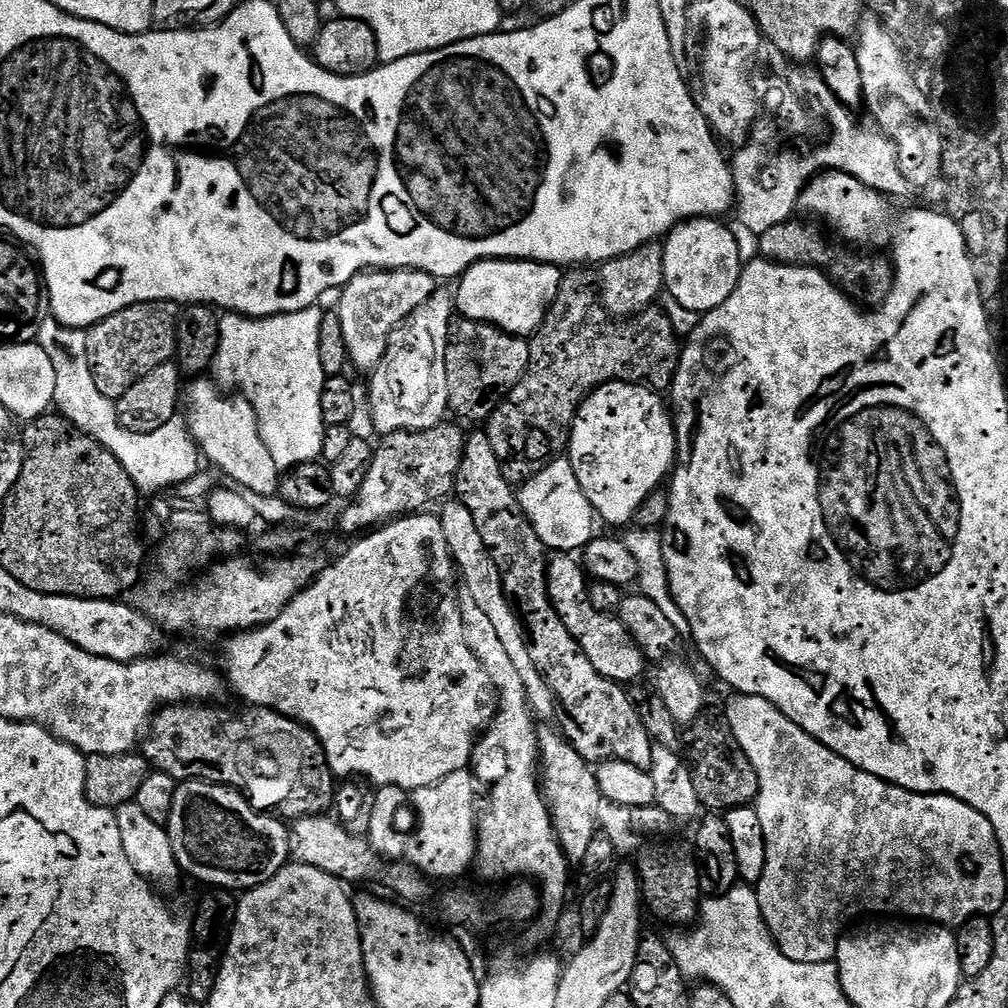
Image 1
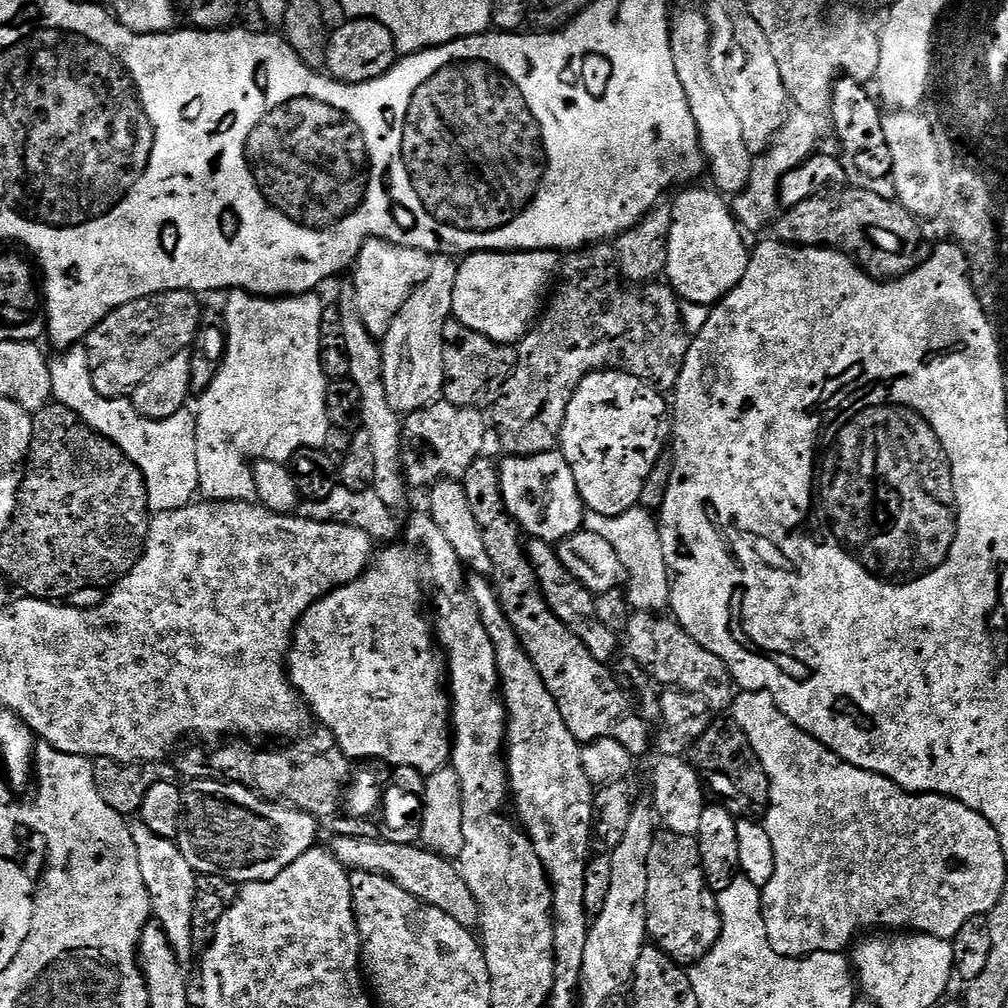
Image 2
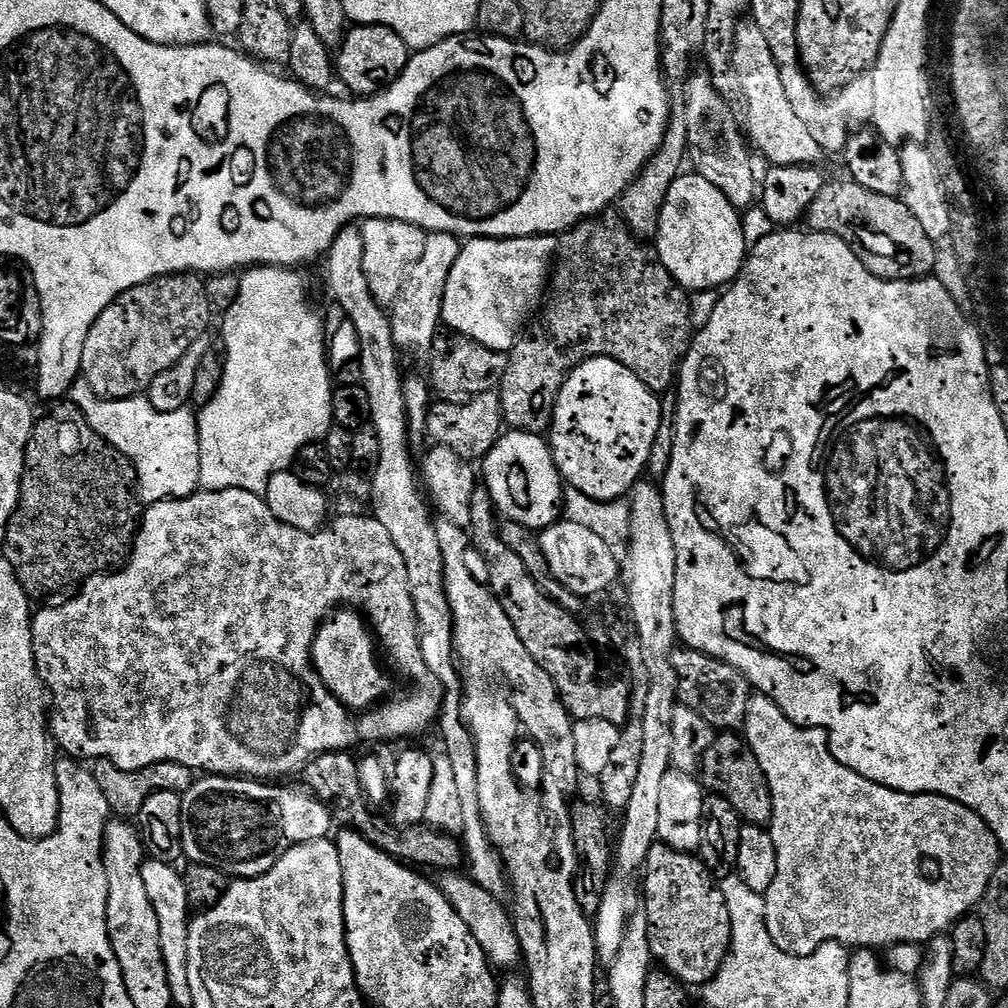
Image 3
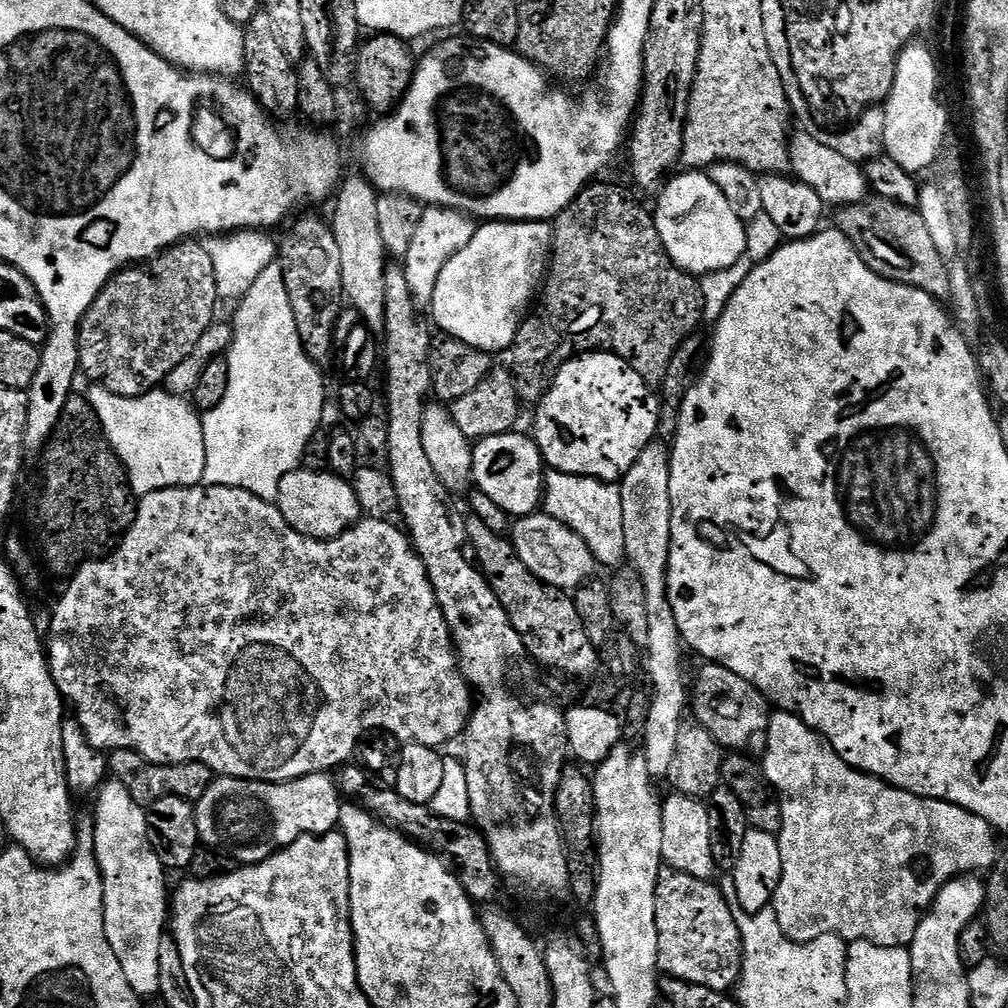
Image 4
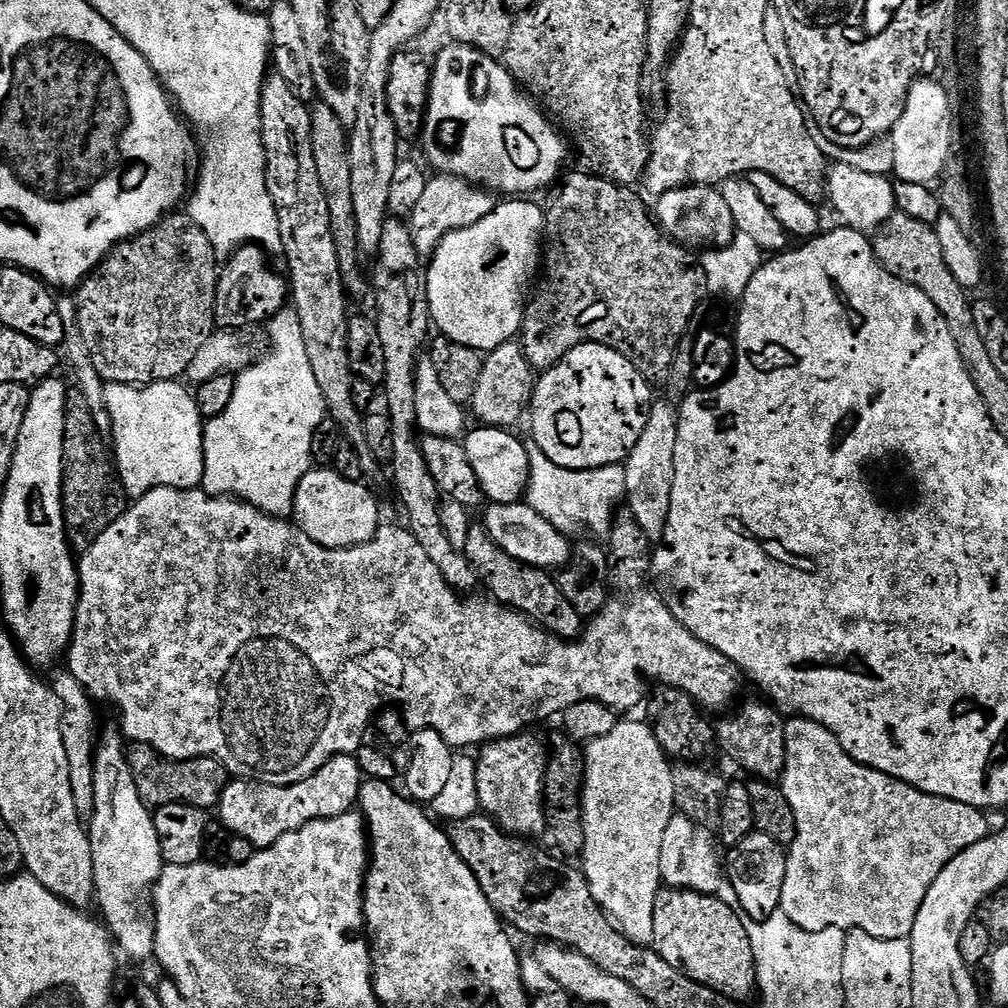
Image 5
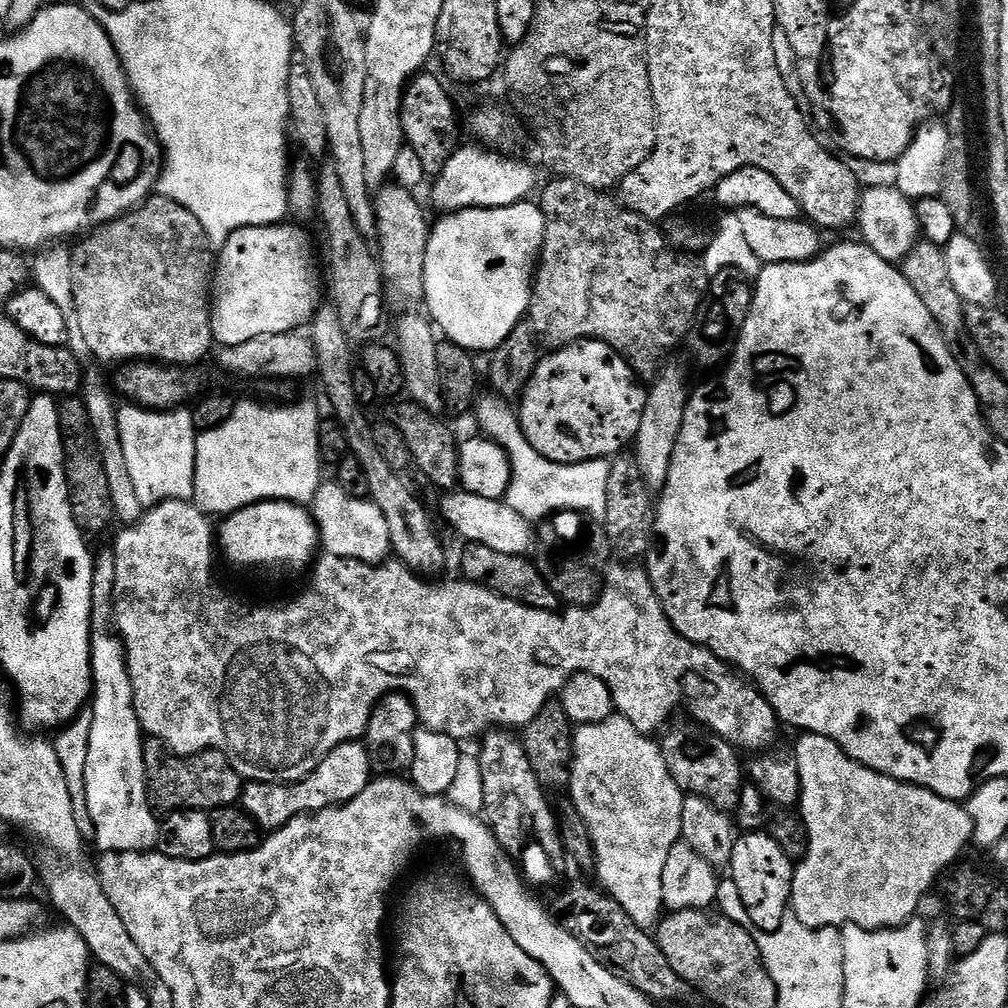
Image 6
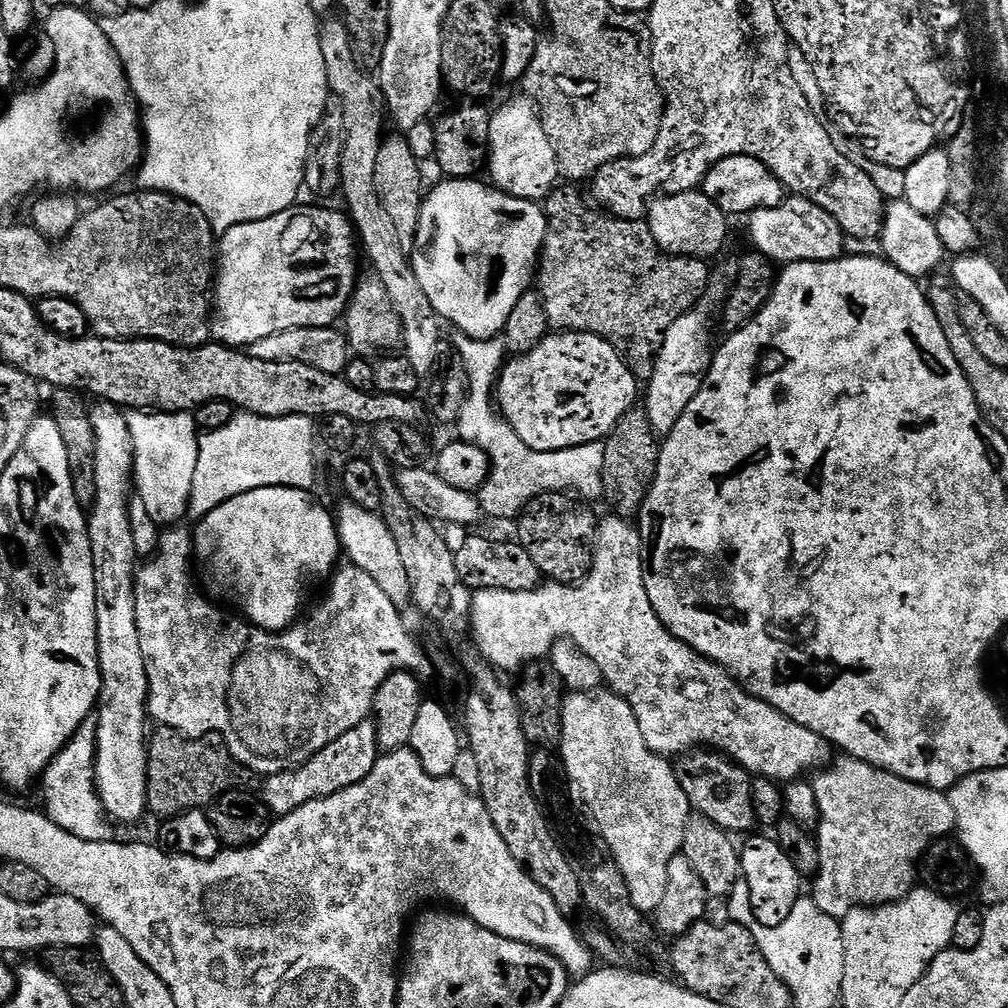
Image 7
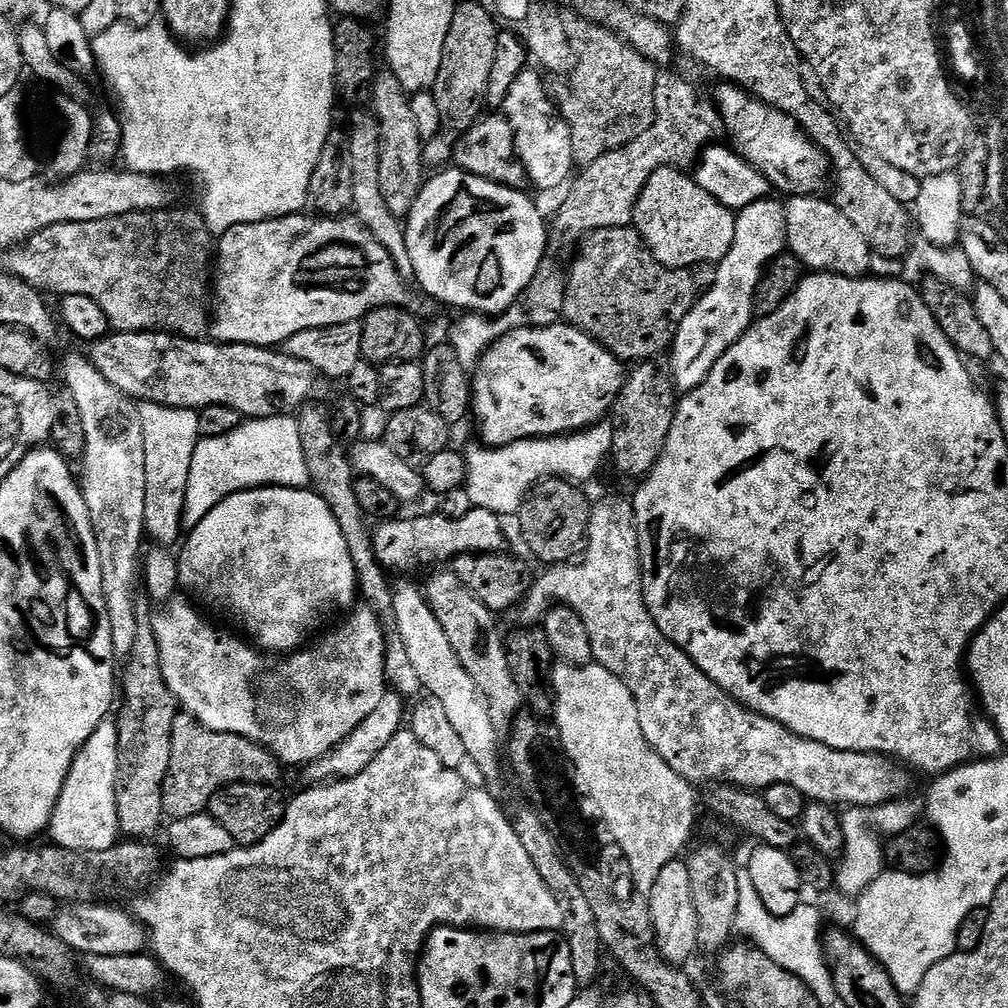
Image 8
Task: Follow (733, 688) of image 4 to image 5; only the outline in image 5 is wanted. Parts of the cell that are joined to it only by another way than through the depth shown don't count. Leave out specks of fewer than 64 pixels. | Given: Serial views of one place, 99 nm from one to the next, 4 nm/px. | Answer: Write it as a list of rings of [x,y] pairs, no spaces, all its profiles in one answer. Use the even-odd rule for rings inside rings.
[[[748,700],[740,709],[737,707],[728,714],[733,716],[726,717],[718,724],[715,739],[718,741],[719,750],[721,748],[742,771],[749,772],[749,777],[776,782],[783,776],[786,766],[786,720],[771,703],[760,700]]]

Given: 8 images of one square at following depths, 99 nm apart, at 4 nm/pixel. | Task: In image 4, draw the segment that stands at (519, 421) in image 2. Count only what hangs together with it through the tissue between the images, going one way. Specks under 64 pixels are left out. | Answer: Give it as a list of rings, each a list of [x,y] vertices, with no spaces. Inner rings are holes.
[[[593,182],[582,189],[578,195],[562,210],[552,224],[552,251],[550,253],[550,267],[547,269],[548,281],[543,281],[542,291],[538,296],[538,303],[531,309],[530,315],[521,323],[518,334],[514,338],[510,355],[512,364],[510,371],[514,378],[514,386],[518,390],[518,398],[525,405],[535,406],[540,403],[540,397],[547,392],[548,387],[554,382],[558,370],[577,354],[585,352],[613,352],[615,356],[621,356],[649,386],[660,386],[666,376],[666,370],[670,367],[670,360],[679,350],[679,346],[689,335],[695,333],[702,324],[703,296],[700,289],[700,281],[695,275],[684,272],[668,257],[662,238],[659,237],[658,226],[651,211],[643,208],[636,200],[631,200],[620,188],[612,184],[600,184]]]

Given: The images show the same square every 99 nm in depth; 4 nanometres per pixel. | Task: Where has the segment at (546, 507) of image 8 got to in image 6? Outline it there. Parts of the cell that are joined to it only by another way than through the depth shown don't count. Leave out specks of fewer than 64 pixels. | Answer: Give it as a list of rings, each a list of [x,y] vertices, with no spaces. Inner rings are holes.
[[[557,512],[539,525],[534,563],[546,578],[550,590],[554,590],[565,605],[586,608],[597,600],[604,588],[603,579],[598,577],[609,563],[608,554],[610,547],[603,527],[584,512]]]

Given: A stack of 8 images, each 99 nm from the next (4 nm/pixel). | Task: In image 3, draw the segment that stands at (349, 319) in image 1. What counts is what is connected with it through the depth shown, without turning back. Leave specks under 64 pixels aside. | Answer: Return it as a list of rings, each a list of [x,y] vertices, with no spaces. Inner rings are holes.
[[[370,218],[359,225],[362,234],[362,266],[366,270],[366,282],[370,282],[370,294],[381,306],[390,306],[400,298],[402,282],[408,271],[422,258],[429,233],[410,222],[390,218]]]

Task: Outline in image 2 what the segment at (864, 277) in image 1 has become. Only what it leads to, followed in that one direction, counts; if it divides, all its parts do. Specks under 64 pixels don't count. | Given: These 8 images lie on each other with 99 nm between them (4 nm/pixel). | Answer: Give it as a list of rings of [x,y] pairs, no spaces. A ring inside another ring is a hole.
[[[847,188],[833,191],[836,192],[833,196],[817,194],[798,202],[793,208],[783,209],[774,220],[775,239],[782,244],[802,248],[834,248],[853,258],[857,268],[879,277],[904,274],[906,270],[915,268],[922,256],[921,221],[910,215],[895,199],[887,200],[868,188]]]

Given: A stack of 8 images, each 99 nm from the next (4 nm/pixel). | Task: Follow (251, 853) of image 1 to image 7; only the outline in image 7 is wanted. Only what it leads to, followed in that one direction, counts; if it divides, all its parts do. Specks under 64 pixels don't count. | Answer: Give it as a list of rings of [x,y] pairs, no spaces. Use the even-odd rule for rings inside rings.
[[[371,719],[363,720],[358,726],[354,726],[354,730],[346,730],[342,738],[330,742],[326,750],[318,750],[318,754],[314,754],[314,758],[310,758],[302,766],[263,777],[264,805],[270,809],[273,817],[279,818],[298,810],[298,806],[306,806],[306,802],[338,794],[338,790],[346,790],[362,782],[362,778],[366,778],[366,774],[374,770],[376,761],[381,755],[375,723]]]

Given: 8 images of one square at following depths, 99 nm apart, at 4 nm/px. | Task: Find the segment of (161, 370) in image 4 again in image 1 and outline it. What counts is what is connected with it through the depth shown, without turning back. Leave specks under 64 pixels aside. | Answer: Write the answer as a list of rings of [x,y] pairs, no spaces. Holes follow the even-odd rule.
[[[170,300],[142,302],[110,314],[102,322],[87,329],[86,354],[94,378],[94,386],[114,402],[120,399],[134,382],[138,382],[154,366],[169,363],[176,354],[176,327],[181,309]]]

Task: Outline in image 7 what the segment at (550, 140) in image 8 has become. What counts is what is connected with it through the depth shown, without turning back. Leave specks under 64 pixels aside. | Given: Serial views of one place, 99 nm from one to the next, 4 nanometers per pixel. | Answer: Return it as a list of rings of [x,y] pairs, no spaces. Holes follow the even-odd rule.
[[[519,98],[493,111],[488,118],[486,133],[486,160],[492,163],[492,180],[501,192],[508,196],[517,196],[533,202],[543,201],[544,197],[557,187],[560,171],[554,158],[554,150],[550,146],[550,138],[546,138],[544,127],[540,121],[540,113],[531,99]]]

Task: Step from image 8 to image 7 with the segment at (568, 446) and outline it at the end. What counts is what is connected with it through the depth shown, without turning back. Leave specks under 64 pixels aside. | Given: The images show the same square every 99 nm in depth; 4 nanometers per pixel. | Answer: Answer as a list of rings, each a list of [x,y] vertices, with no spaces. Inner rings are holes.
[[[472,372],[472,381],[468,383],[468,397],[458,421],[459,439],[478,446],[488,456],[488,480],[478,493],[483,515],[493,516],[496,520],[519,517],[531,500],[547,492],[569,492],[589,501],[599,501],[604,490],[603,443],[574,446],[557,452],[530,450],[500,415],[494,403],[495,386],[492,372]]]

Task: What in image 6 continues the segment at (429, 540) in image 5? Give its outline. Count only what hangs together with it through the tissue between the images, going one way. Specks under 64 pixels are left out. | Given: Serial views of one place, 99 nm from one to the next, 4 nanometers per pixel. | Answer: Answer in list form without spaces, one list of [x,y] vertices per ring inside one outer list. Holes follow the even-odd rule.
[[[395,182],[385,183],[375,193],[376,239],[380,271],[384,274],[384,291],[387,299],[396,304],[420,304],[424,298],[426,274],[426,246],[430,219],[413,193]]]

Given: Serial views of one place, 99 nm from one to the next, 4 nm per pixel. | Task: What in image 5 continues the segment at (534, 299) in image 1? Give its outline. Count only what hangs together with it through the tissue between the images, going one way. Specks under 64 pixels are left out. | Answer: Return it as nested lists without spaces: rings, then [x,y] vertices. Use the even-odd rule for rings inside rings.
[[[508,198],[503,202],[497,203],[496,209],[482,222],[474,222],[474,226],[468,226],[462,230],[456,230],[446,234],[442,238],[440,245],[436,247],[430,259],[426,264],[426,275],[428,278],[428,310],[430,320],[433,325],[440,327],[439,331],[447,336],[449,340],[458,342],[462,346],[475,348],[481,354],[487,354],[494,351],[498,346],[509,343],[519,333],[520,326],[524,322],[524,310],[526,307],[526,295],[524,296],[524,283],[528,280],[528,272],[537,271],[538,265],[542,260],[542,241],[545,239],[544,234],[544,208],[541,205],[531,204],[528,198]]]

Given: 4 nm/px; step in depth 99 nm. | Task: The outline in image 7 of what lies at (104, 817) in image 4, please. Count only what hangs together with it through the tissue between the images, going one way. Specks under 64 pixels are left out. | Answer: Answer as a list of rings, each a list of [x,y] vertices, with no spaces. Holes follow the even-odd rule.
[[[100,402],[91,409],[96,461],[94,462],[94,502],[87,513],[90,550],[94,558],[94,586],[96,587],[96,641],[98,662],[102,674],[96,731],[96,793],[105,813],[117,825],[136,824],[148,812],[148,675],[142,658],[142,642],[138,638],[136,621],[136,573],[138,557],[130,530],[128,501],[134,488],[134,446],[130,438],[127,415],[117,405]]]

